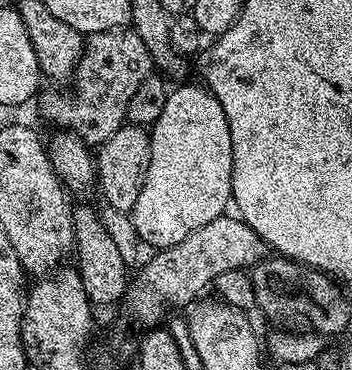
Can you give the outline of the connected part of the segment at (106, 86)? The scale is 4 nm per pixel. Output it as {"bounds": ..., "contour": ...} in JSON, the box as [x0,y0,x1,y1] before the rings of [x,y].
{"bounds":[43,28,153,147],"contour":[[[134,28],[110,29],[92,33],[86,38],[79,65],[75,68],[72,93],[51,93],[43,101],[43,113],[53,126],[79,136],[86,145],[98,147],[106,143],[127,121],[129,99],[137,87],[152,76],[153,62],[145,43]]]}

